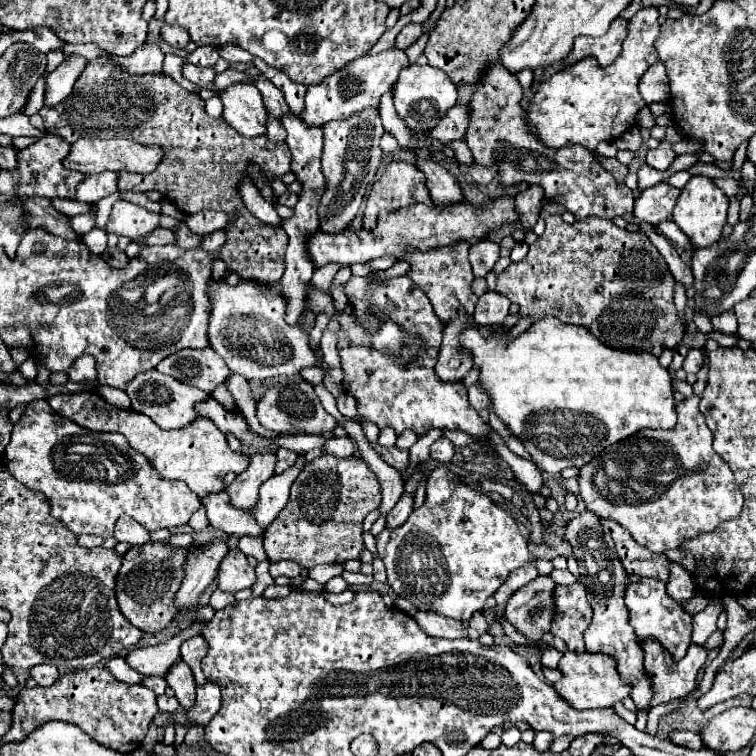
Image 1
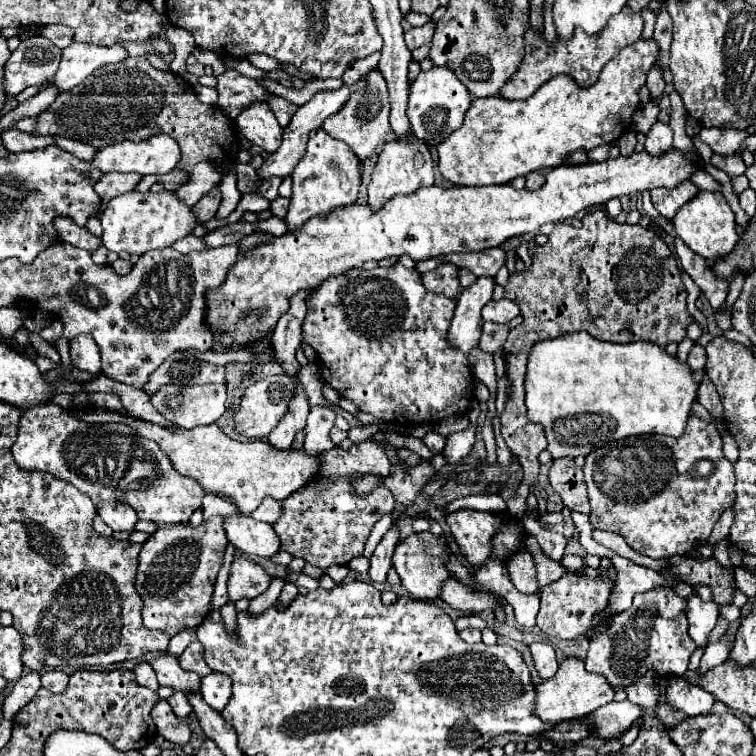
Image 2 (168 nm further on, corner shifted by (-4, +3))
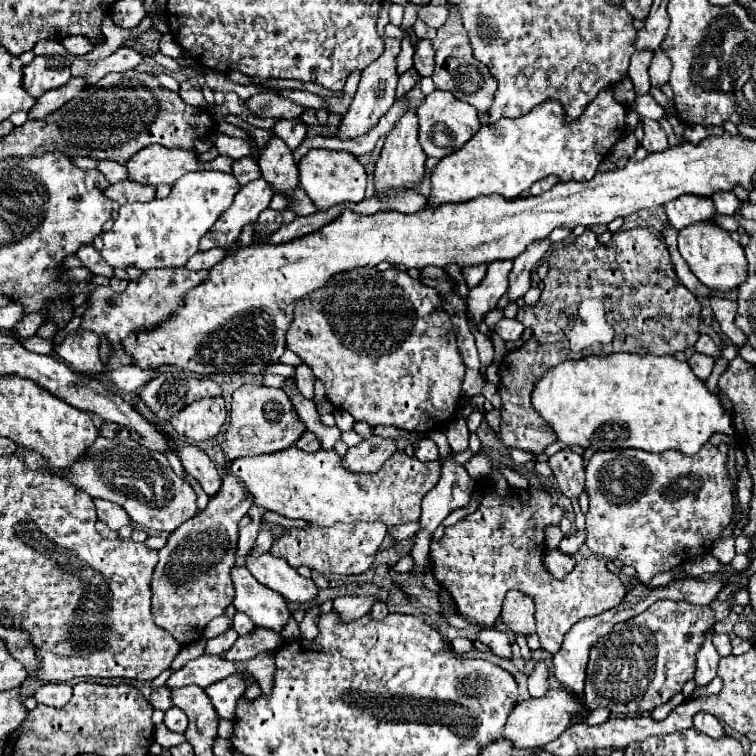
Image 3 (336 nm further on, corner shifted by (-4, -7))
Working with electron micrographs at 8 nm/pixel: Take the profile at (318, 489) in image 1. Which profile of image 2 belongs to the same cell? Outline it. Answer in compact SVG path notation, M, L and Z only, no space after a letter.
M368 438L360 444L352 444L350 450L336 446L322 454L318 478L308 488L302 488L302 492L282 502L282 516L274 524L274 530L282 540L284 552L294 558L304 558L306 562L310 560L308 564L314 564L322 570L332 564L346 566L352 558L362 556L370 530L384 514L394 510L396 500L386 488L376 488L370 496L360 498L350 486L350 476L354 472L384 476L390 472L390 460L380 440Z

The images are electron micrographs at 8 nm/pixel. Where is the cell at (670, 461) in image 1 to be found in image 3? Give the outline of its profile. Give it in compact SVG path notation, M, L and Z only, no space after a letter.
M706 442L694 456L674 450L652 454L634 448L596 452L586 466L586 494L590 498L590 510L586 514L586 546L596 554L632 566L642 584L648 584L660 572L668 572L682 562L708 554L710 546L722 536L722 530L732 518L732 484L726 460L728 458L710 442Z

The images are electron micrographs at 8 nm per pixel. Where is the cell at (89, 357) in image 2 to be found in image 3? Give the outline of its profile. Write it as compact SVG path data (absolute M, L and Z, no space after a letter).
M76 330L66 336L66 340L54 346L58 358L66 362L72 370L88 376L98 376L104 372L104 364L98 356L100 338L88 330Z

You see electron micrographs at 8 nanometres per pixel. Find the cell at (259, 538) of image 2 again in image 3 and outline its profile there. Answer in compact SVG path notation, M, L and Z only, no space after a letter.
M248 552L246 568L260 584L276 590L286 600L308 602L318 592L316 584L310 578L302 578L284 558L274 558L274 554L270 552L260 556L254 556L252 552Z

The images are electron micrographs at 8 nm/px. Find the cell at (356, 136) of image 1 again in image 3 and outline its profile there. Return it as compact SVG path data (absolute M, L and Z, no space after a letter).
M386 40L384 44L386 44L384 54L376 62L372 62L366 70L362 70L362 80L360 80L360 86L356 90L356 96L354 96L348 112L342 116L340 126L336 130L336 136L340 140L354 140L358 136L368 134L396 100L396 84L398 84L396 56L400 52L400 40Z

